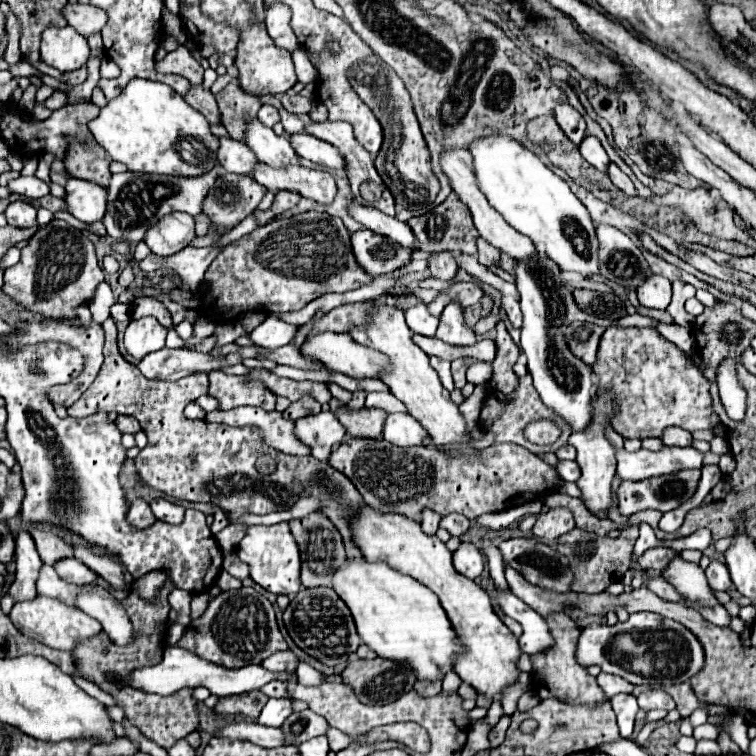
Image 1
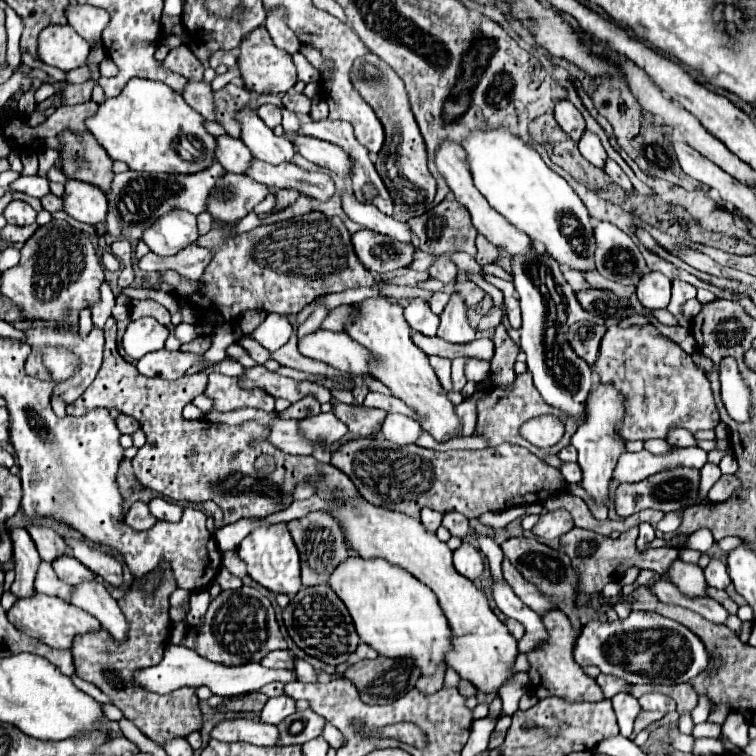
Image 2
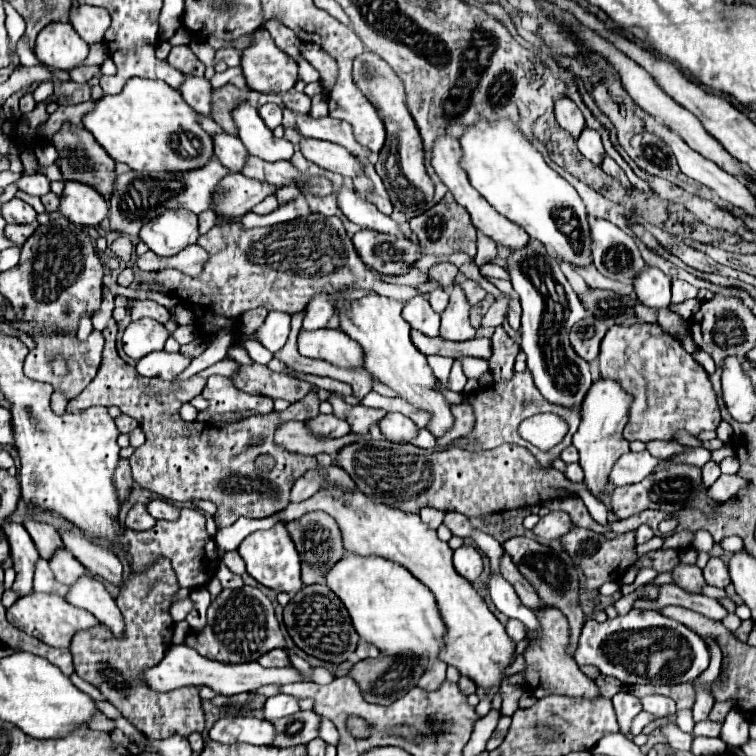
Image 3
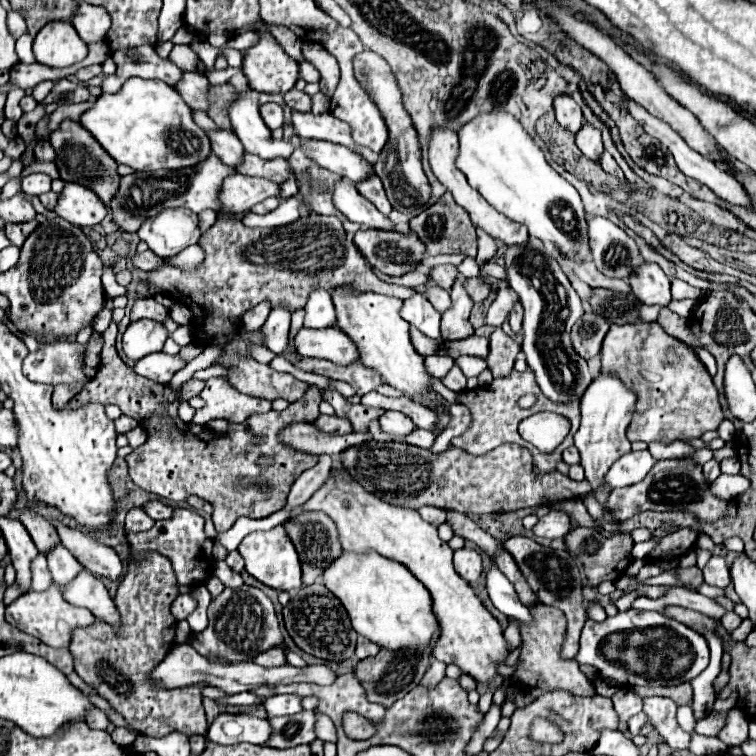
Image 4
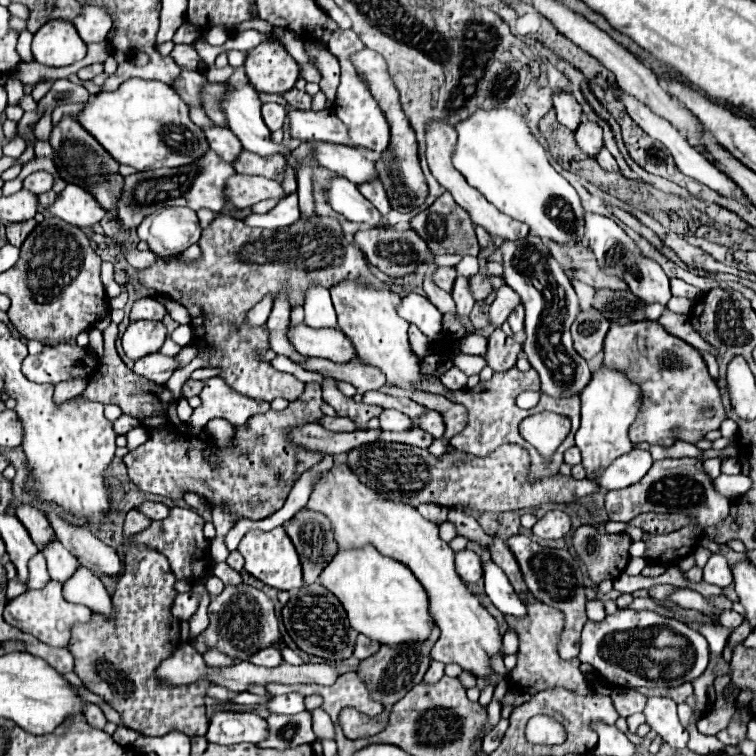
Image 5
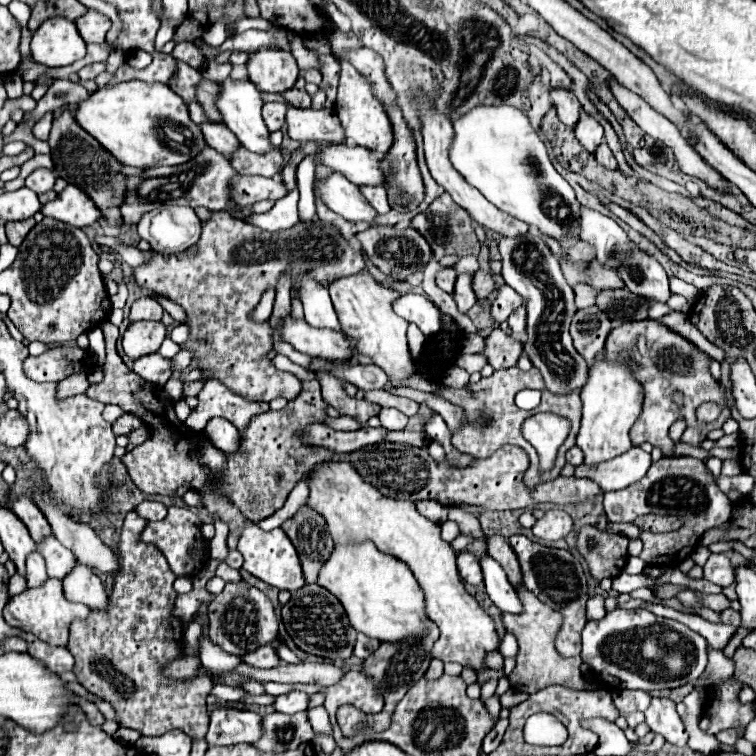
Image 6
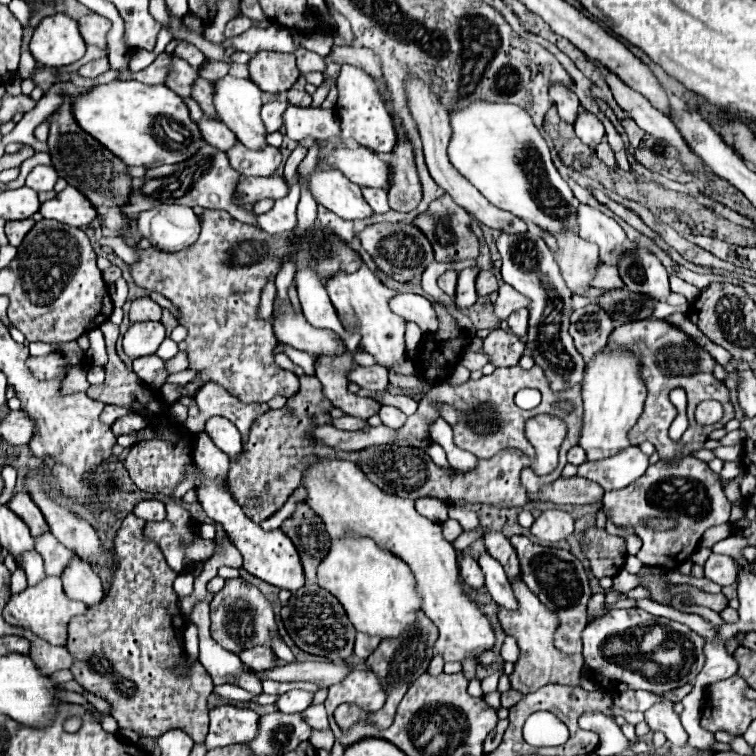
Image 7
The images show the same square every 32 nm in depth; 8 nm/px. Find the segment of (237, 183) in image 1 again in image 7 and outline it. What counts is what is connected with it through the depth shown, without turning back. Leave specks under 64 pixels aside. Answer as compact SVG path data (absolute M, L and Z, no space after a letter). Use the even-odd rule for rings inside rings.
M242 176L236 186L236 198L240 204L254 204L262 198L284 198L288 194L288 184L282 176Z

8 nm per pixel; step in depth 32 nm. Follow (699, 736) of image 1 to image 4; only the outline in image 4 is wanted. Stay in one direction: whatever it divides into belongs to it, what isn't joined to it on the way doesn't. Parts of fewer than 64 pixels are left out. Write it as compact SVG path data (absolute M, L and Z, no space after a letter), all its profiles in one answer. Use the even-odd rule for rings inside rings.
M718 712L716 716L708 714L704 720L696 722L696 732L704 736L716 736L726 726L726 718L728 718L728 712Z

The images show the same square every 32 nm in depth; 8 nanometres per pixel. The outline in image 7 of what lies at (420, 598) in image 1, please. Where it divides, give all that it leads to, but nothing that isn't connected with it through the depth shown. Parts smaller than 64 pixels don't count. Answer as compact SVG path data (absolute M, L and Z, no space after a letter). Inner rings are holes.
M354 534L334 538L328 556L318 566L316 582L340 600L358 632L394 638L406 630L418 628L416 612L420 610L420 596L414 592L410 568L392 552L378 548L370 538Z

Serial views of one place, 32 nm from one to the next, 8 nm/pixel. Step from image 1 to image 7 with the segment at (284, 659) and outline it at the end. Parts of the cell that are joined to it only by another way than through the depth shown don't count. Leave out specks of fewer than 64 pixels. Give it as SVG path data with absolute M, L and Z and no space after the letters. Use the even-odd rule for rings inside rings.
M258 646L258 648L248 648L242 650L242 654L238 654L240 660L254 670L266 670L270 666L274 666L274 654L270 650L270 646Z

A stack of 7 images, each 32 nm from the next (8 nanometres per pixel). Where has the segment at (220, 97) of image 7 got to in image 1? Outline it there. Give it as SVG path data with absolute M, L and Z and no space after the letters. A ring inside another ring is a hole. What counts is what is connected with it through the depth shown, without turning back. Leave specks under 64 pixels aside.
M252 118L246 124L244 142L260 162L270 164L272 168L282 168L296 160L296 152L290 142L284 136L276 136L272 128L262 126L258 118Z

